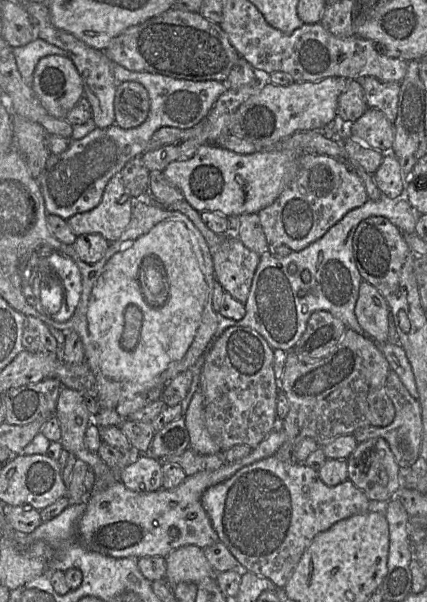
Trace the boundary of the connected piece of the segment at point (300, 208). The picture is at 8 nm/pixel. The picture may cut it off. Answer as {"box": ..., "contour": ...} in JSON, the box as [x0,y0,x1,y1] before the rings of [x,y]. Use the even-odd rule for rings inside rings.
{"box":[258,153,368,252],"contour":[[[304,153],[299,158],[295,177],[271,205],[258,212],[258,216],[270,248],[286,245],[291,252],[301,251],[368,199],[362,180],[346,164],[327,155]]]}

